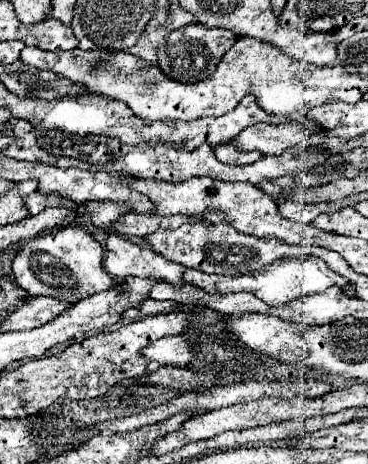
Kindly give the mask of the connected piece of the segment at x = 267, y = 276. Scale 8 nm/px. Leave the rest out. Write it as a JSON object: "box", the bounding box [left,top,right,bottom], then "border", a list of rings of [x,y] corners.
{"box":[184,256,350,306],"border":[[[298,256],[298,258],[282,258],[276,260],[268,266],[262,266],[260,270],[252,272],[252,274],[240,274],[240,276],[218,276],[218,274],[204,274],[200,270],[188,268],[184,272],[184,282],[186,284],[194,284],[210,294],[228,294],[228,292],[252,292],[256,294],[260,300],[264,300],[270,306],[282,306],[288,304],[296,298],[308,296],[308,294],[318,294],[330,286],[338,286],[340,290],[344,290],[350,282],[342,276],[338,276],[336,272],[332,272],[328,268],[328,264],[320,258],[314,256]]]}

